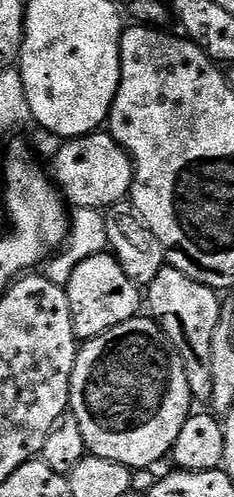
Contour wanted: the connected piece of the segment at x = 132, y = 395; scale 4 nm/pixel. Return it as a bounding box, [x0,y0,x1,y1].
[68,316,194,472]

